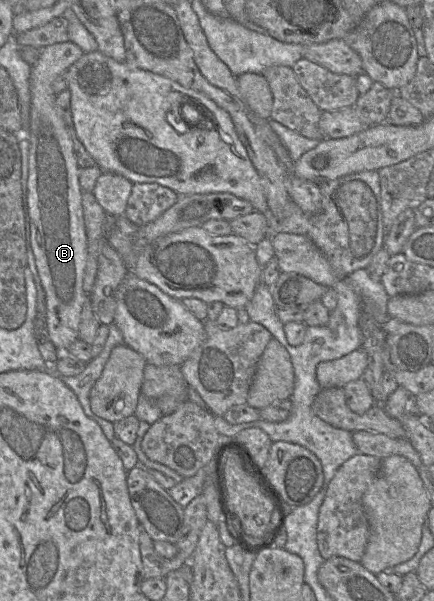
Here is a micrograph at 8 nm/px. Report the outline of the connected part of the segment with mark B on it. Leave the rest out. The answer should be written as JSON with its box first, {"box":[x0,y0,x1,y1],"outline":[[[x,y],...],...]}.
{"box":[21,41,89,353],"outline":[[[71,41],[52,44],[41,49],[38,61],[31,66],[29,127],[26,133],[21,134],[29,142],[25,219],[27,214],[30,225],[30,246],[40,283],[45,293],[45,338],[50,340],[61,353],[65,352],[79,338],[81,312],[85,301],[89,300],[89,294],[83,289],[87,264],[87,236],[82,207],[83,191],[79,184],[79,167],[73,142],[56,107],[57,95],[53,91],[52,84],[61,73],[68,70],[83,54],[83,50]]]}

